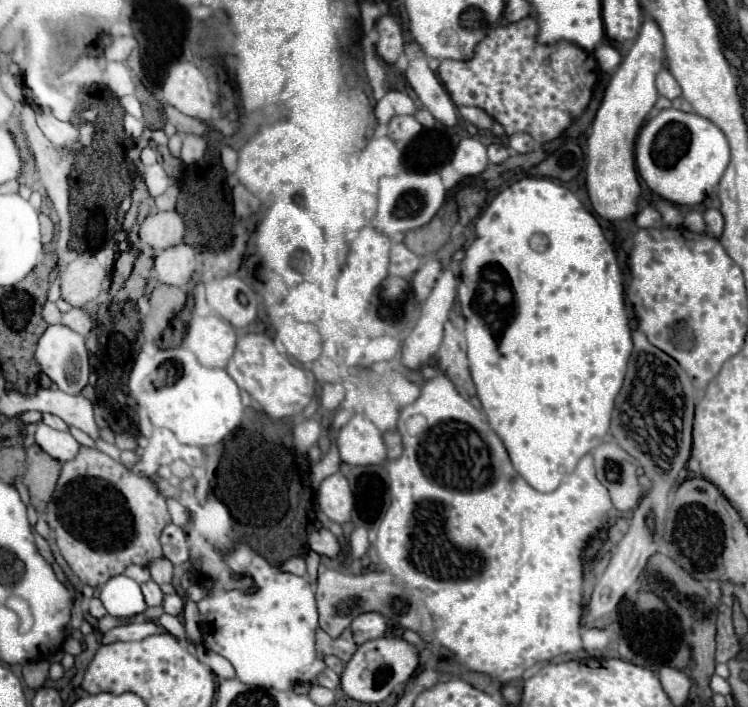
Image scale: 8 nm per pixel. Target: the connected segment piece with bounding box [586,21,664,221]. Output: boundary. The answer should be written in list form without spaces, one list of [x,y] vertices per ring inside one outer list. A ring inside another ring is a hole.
[[[644,21],[638,39],[630,53],[622,59],[618,71],[610,77],[604,91],[602,105],[592,123],[588,137],[588,167],[586,167],[586,191],[594,211],[606,221],[622,221],[638,213],[642,203],[642,189],[634,163],[636,135],[652,111],[658,91],[656,75],[664,61],[664,39],[656,21]]]

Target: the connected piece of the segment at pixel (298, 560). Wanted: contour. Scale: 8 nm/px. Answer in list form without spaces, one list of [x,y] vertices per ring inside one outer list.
[[[290,557],[284,565],[282,565],[284,571],[290,571],[294,575],[300,575],[300,577],[306,577],[306,561],[302,557]]]

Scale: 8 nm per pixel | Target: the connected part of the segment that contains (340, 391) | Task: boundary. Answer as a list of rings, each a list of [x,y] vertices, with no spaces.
[[[326,383],[322,387],[322,393],[320,393],[320,405],[324,411],[334,411],[340,407],[344,399],[344,387],[342,383]]]

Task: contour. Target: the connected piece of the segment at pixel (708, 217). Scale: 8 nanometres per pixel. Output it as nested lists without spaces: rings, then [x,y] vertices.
[[[706,209],[704,211],[704,221],[706,221],[706,233],[718,239],[722,235],[722,229],[724,229],[722,213],[718,209]]]

